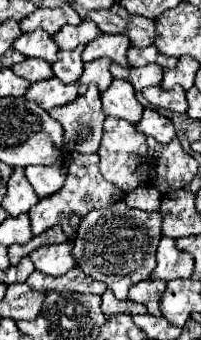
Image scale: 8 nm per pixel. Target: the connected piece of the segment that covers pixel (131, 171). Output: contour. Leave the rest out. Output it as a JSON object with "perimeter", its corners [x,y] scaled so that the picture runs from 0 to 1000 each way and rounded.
{"perimeter":[[[527,344],[517,356],[517,403],[488,438],[498,456],[498,509],[527,532],[567,538],[607,562],[647,568],[697,544],[736,538],[746,521],[746,485],[726,462],[726,397],[706,397],[667,368],[647,368],[617,350]]]}

